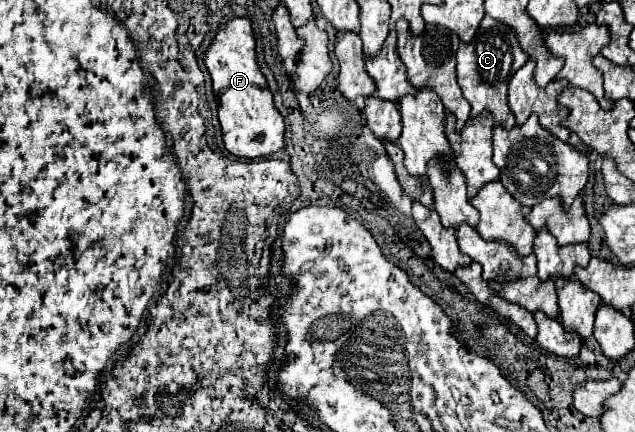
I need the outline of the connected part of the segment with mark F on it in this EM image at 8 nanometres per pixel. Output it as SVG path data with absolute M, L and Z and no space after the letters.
M233 18L223 24L205 54L205 66L219 98L219 122L225 148L239 158L261 158L283 148L285 122L273 104L273 92L257 64L255 34L249 18Z

